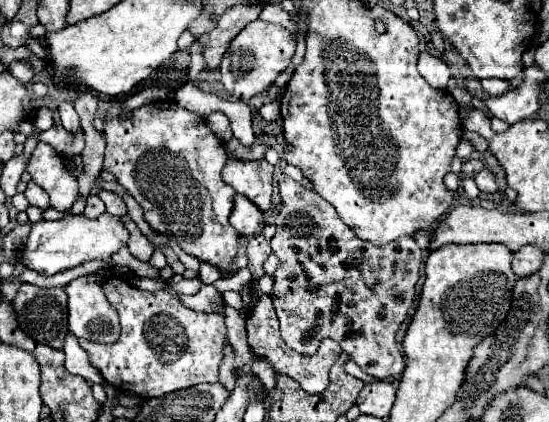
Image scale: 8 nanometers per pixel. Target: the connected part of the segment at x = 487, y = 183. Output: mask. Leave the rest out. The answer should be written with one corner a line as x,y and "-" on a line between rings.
487,168
481,170
479,174
475,174
473,178
475,178
475,182
477,182
477,186
479,186
481,192
499,192
499,190
501,190
501,188
499,188
499,182
497,182
497,178
495,178
495,174
489,172

